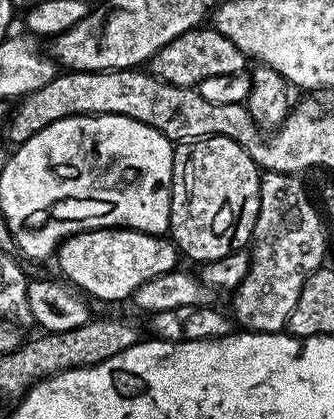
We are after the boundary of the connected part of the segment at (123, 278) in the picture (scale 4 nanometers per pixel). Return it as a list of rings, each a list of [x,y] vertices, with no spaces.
[[[96,227],[84,232],[84,235],[68,234],[67,238],[60,242],[57,260],[59,259],[59,267],[63,270],[62,278],[92,300],[108,299],[111,303],[117,302],[118,299],[130,300],[135,291],[145,285],[145,281],[161,277],[161,273],[176,270],[178,263],[175,262],[181,259],[179,248],[163,235],[150,235],[144,231],[134,231],[131,227]]]

